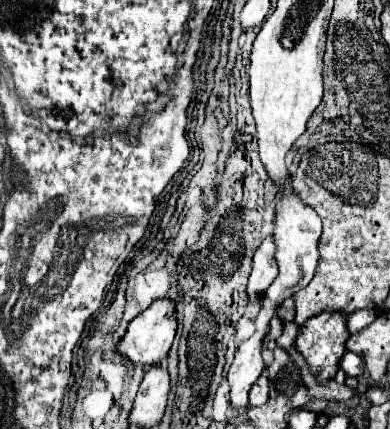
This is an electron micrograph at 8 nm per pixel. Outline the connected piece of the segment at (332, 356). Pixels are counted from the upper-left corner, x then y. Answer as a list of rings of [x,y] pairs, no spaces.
[[[321,313],[303,325],[295,339],[295,349],[305,357],[305,361],[311,367],[311,373],[319,383],[333,379],[335,373],[339,371],[339,361],[341,355],[345,353],[345,341],[349,339],[345,319],[347,317],[341,313]]]

